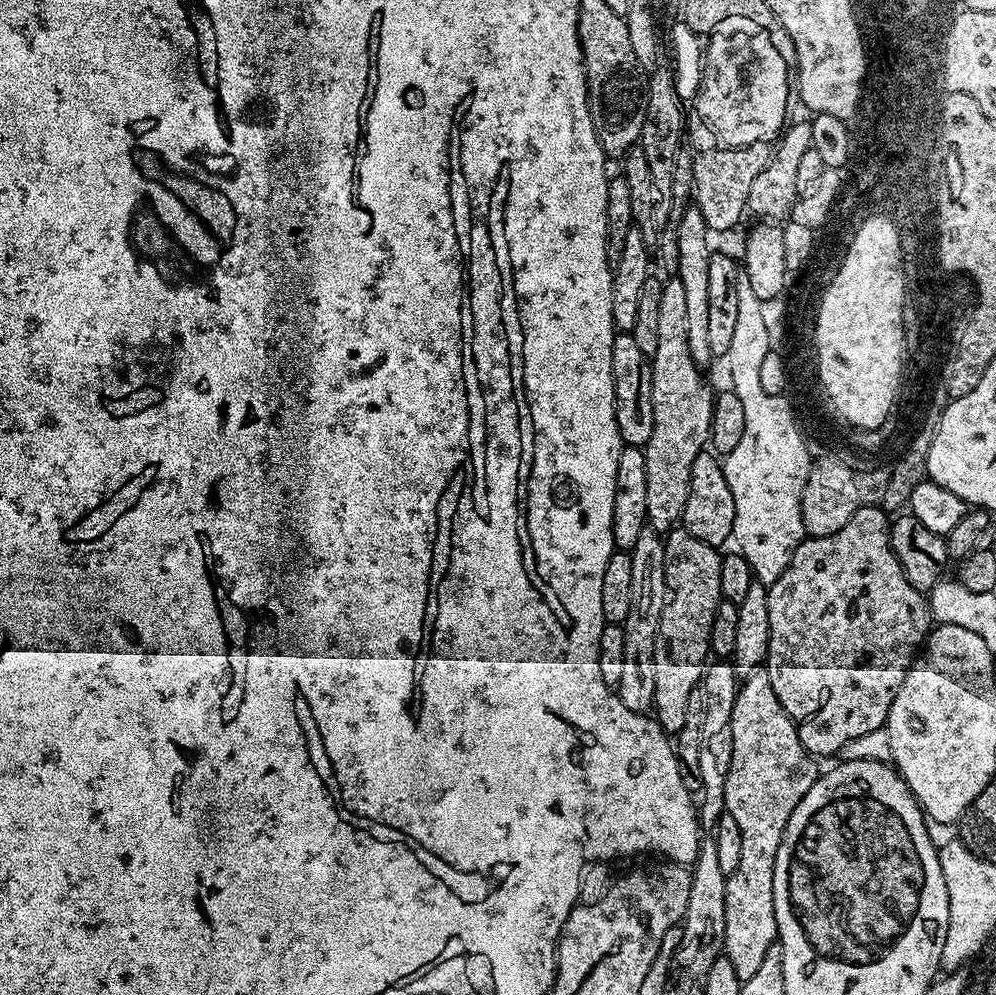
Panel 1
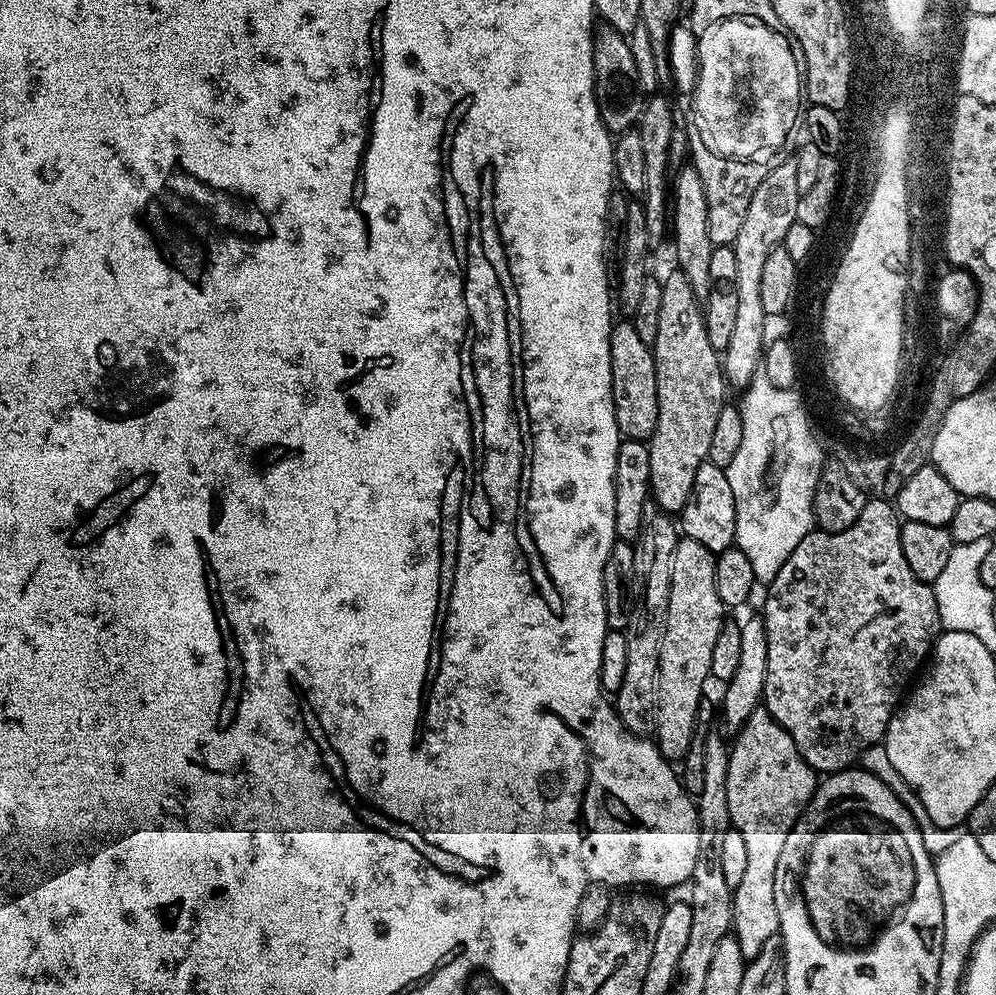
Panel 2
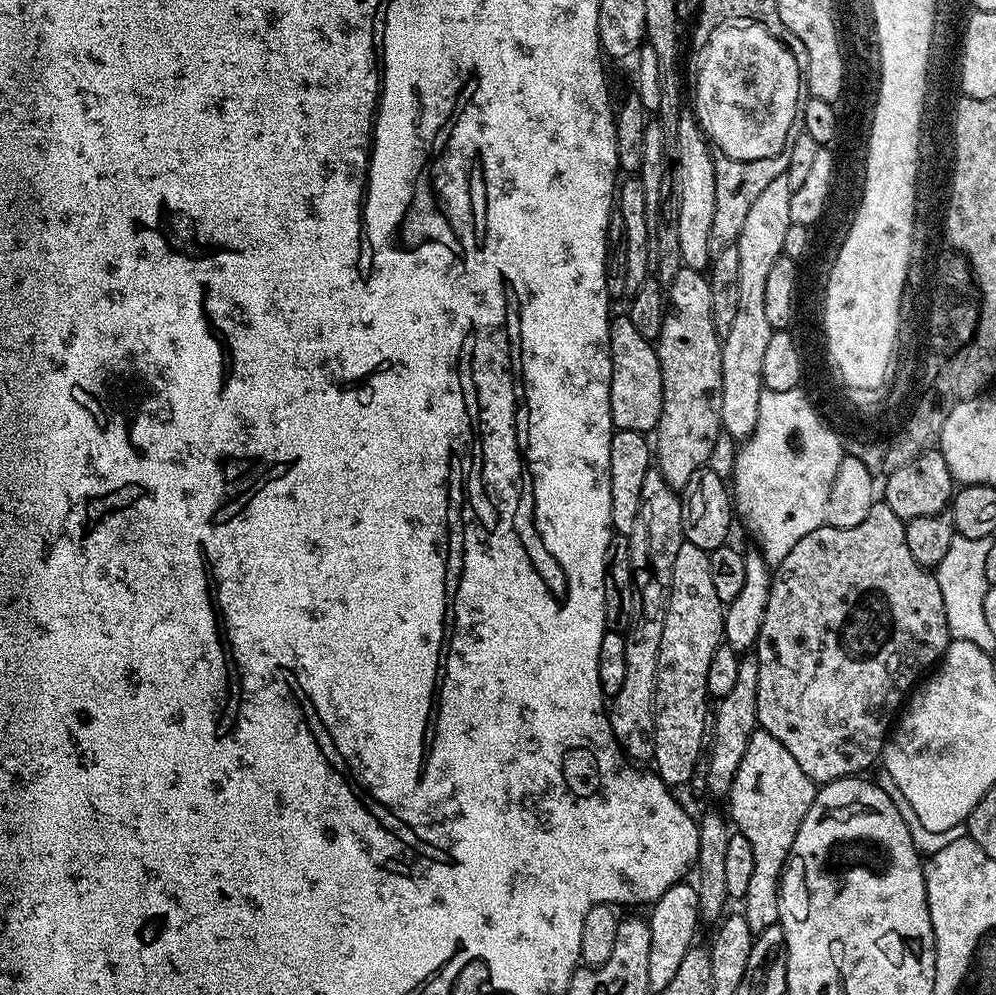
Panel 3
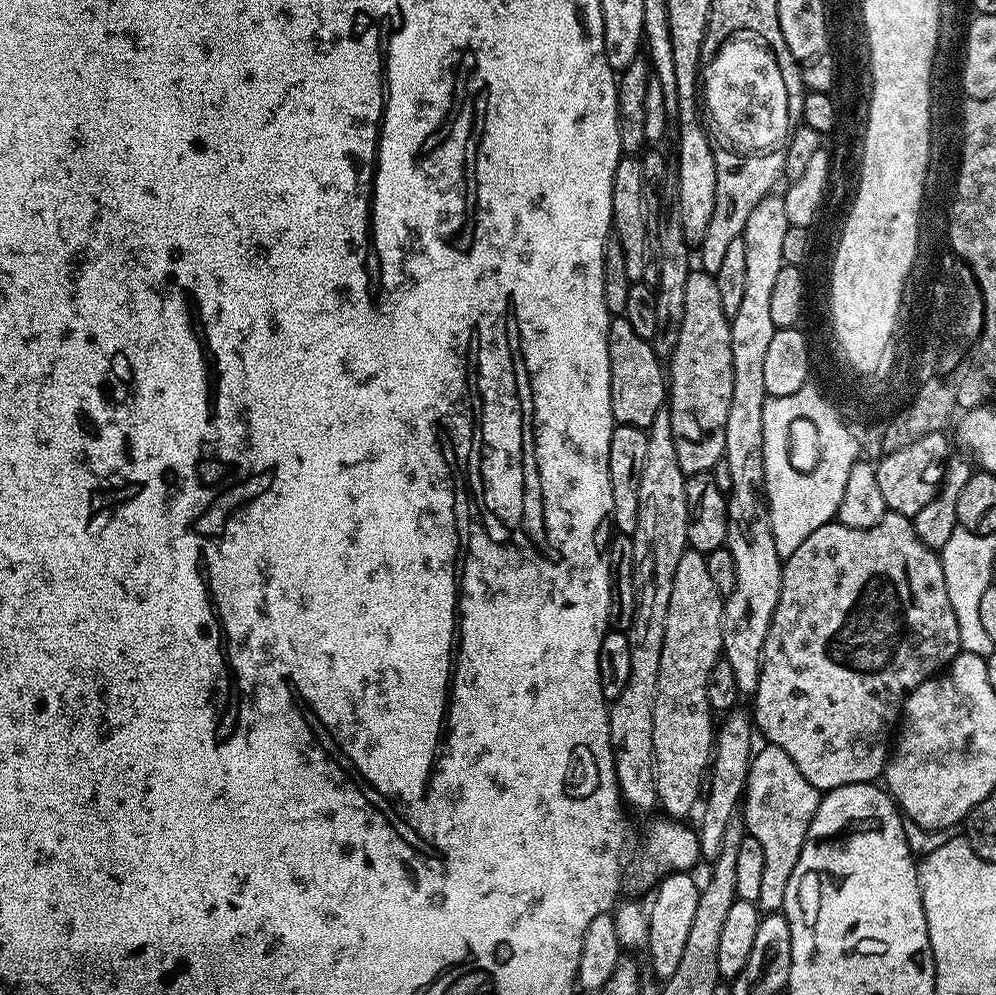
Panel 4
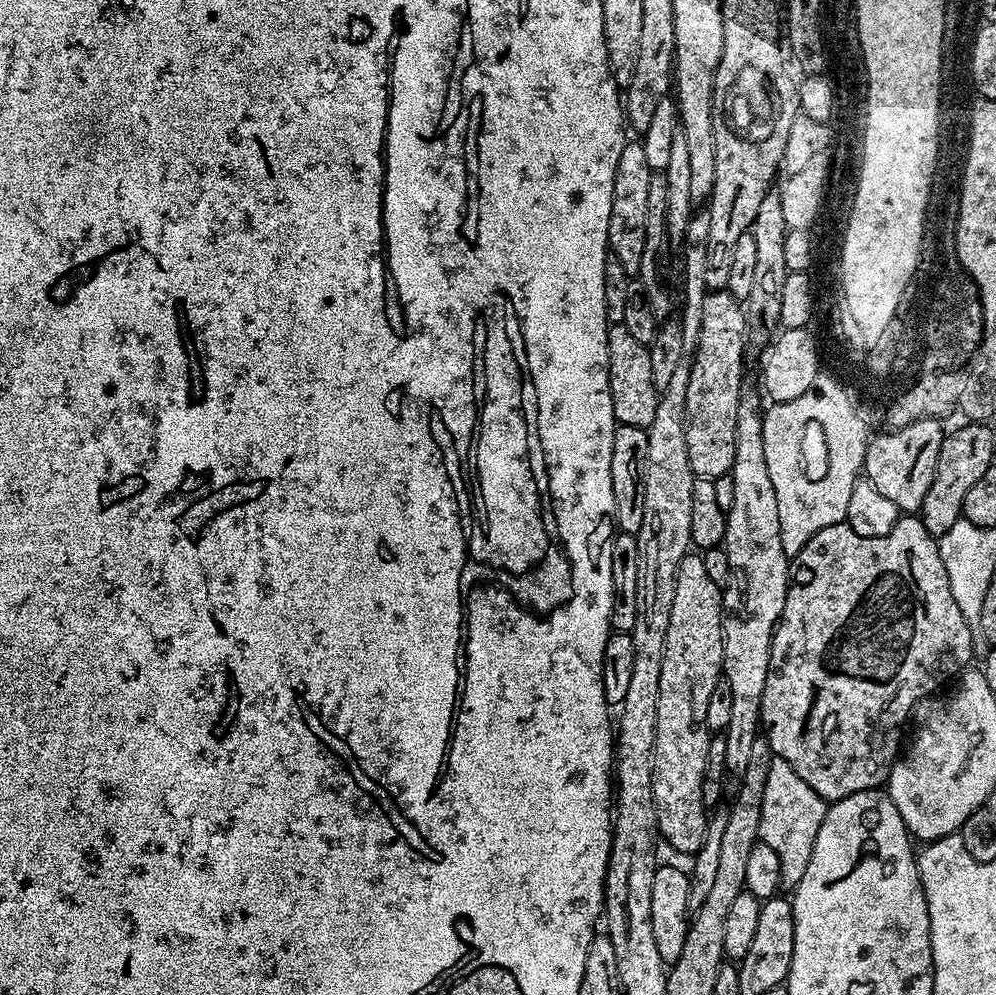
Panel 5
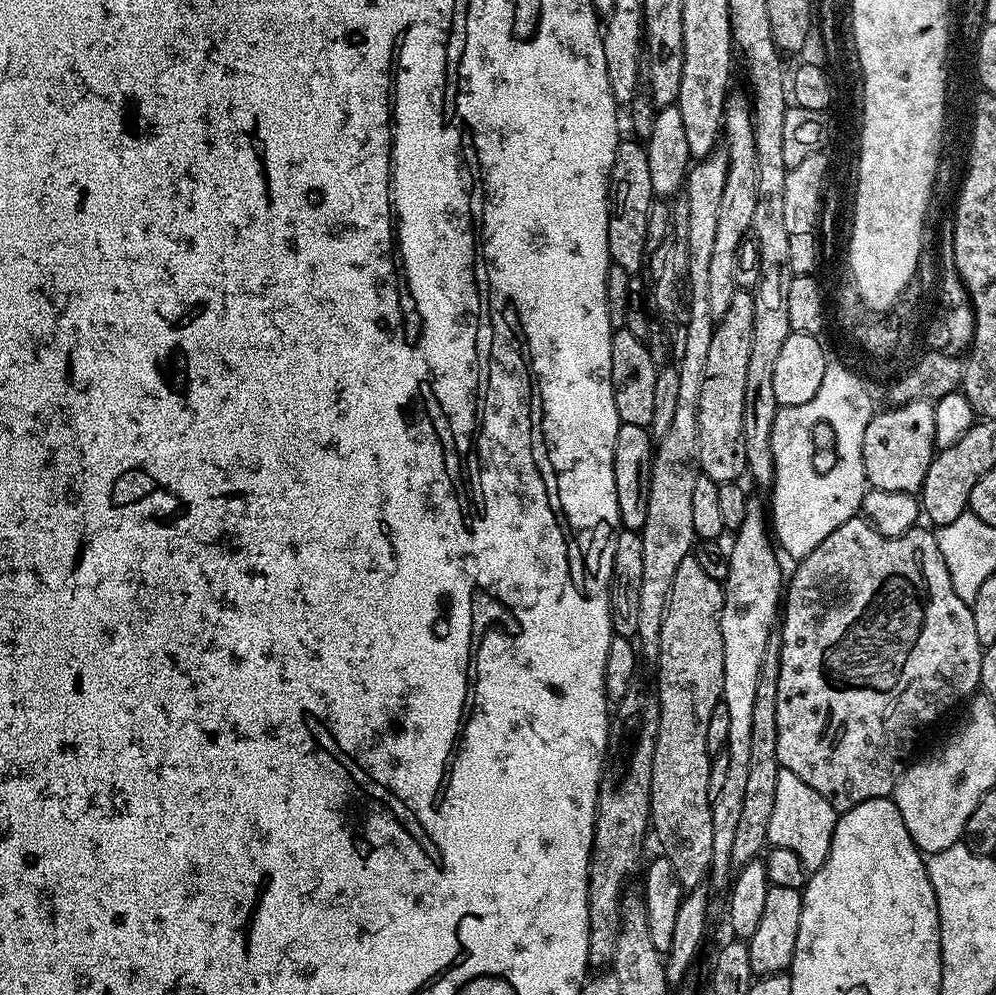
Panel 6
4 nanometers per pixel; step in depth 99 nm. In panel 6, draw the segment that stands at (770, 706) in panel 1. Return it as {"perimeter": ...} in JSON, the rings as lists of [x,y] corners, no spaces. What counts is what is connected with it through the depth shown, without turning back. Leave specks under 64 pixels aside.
{"perimeter":[[[778,770],[778,783],[774,793],[774,811],[770,817],[770,830],[768,831],[768,844],[773,848],[794,850],[802,862],[805,873],[817,872],[826,862],[830,854],[830,842],[834,834],[836,817],[838,813],[814,786],[806,786],[798,774],[790,774],[790,770]]]}

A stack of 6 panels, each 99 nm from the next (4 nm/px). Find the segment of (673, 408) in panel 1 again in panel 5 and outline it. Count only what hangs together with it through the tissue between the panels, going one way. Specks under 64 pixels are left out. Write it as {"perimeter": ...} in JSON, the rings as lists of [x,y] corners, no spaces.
{"perimeter":[[[712,290],[702,302],[702,326],[698,330],[696,351],[690,356],[690,383],[686,386],[686,454],[690,458],[692,474],[705,480],[729,475],[734,466],[734,442],[738,434],[738,402],[746,387],[744,381],[744,348],[749,335],[748,317],[741,301],[726,290]]]}

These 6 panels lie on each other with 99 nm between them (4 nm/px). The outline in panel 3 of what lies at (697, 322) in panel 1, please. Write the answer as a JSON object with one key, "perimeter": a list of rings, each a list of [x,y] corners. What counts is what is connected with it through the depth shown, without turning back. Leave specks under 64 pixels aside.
{"perimeter":[[[692,110],[681,111],[678,122],[678,166],[674,170],[678,186],[678,242],[682,249],[682,265],[704,272],[712,263],[710,225],[714,222],[714,158],[710,154],[704,129]]]}

